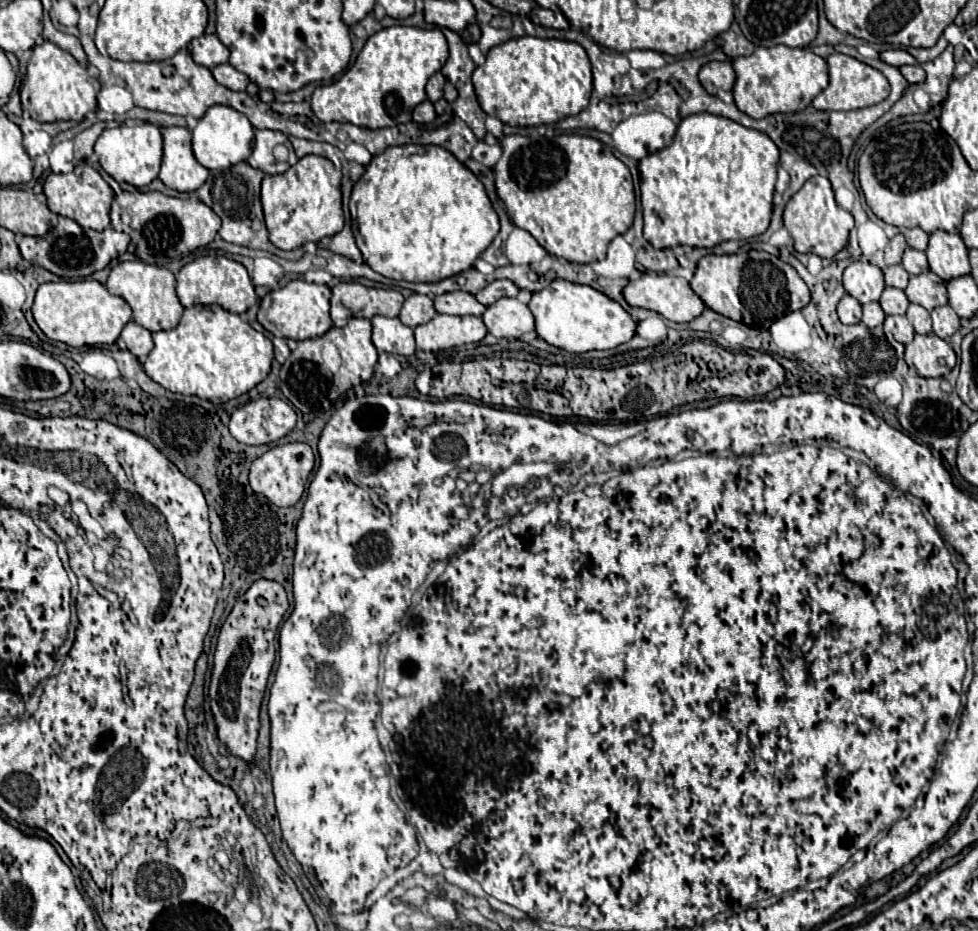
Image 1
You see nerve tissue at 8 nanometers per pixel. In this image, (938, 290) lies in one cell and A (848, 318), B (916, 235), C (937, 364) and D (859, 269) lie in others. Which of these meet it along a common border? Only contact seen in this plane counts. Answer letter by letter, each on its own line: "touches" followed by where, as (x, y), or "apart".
A: apart
B: apart
C: apart
D: apart

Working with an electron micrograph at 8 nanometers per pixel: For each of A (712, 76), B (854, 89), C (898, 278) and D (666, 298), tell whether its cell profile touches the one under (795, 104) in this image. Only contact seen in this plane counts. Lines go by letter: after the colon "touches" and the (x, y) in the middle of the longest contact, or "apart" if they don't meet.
A: touches (735, 75)
B: touches (828, 81)
C: apart
D: apart

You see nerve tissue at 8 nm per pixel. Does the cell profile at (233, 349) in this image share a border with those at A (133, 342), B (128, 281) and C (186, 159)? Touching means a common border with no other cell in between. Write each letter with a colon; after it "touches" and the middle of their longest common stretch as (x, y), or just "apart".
A: touches (151, 349)
B: touches (171, 328)
C: apart

